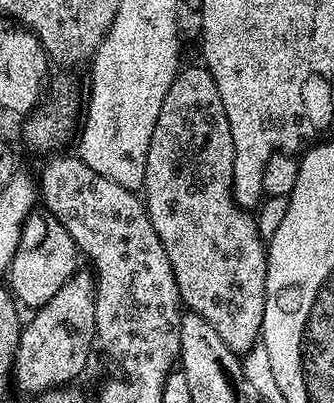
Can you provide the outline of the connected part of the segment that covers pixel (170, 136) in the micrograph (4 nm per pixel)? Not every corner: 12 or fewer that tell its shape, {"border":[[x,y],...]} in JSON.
{"border":[[206,65],[169,84],[142,197],[182,305],[244,356],[267,248]]}

